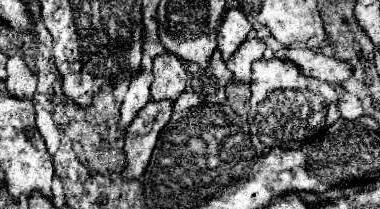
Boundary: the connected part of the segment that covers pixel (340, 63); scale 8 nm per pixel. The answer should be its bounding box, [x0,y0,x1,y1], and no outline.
[284,48,350,84]

